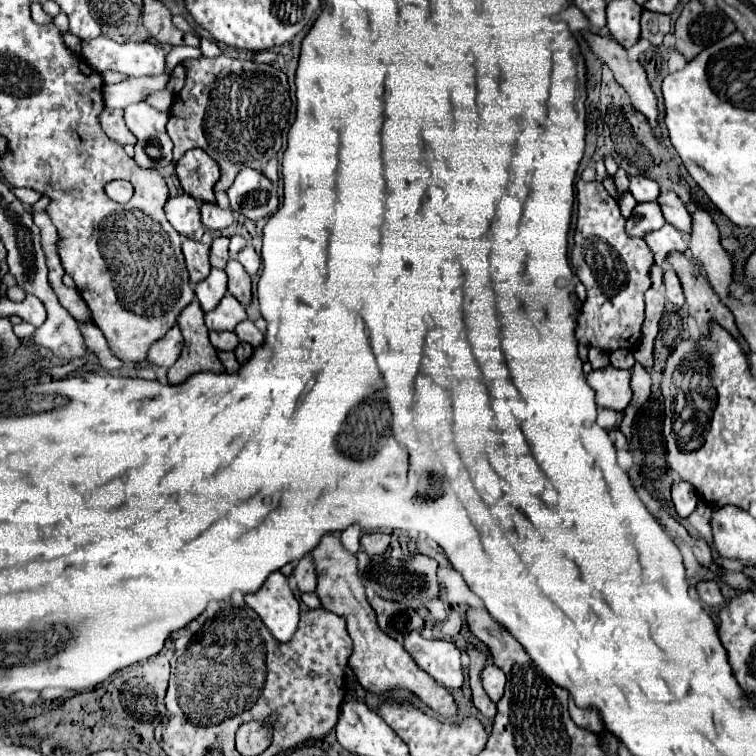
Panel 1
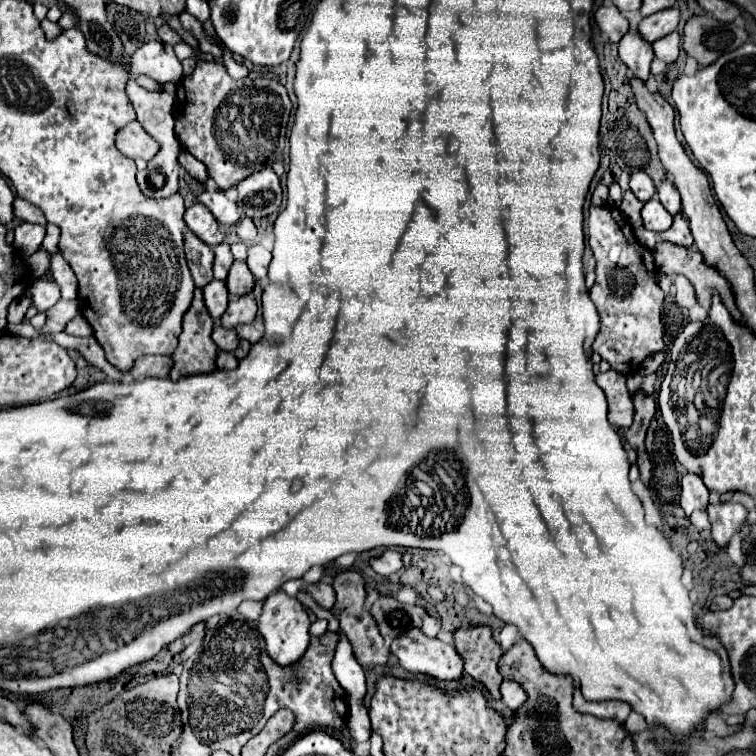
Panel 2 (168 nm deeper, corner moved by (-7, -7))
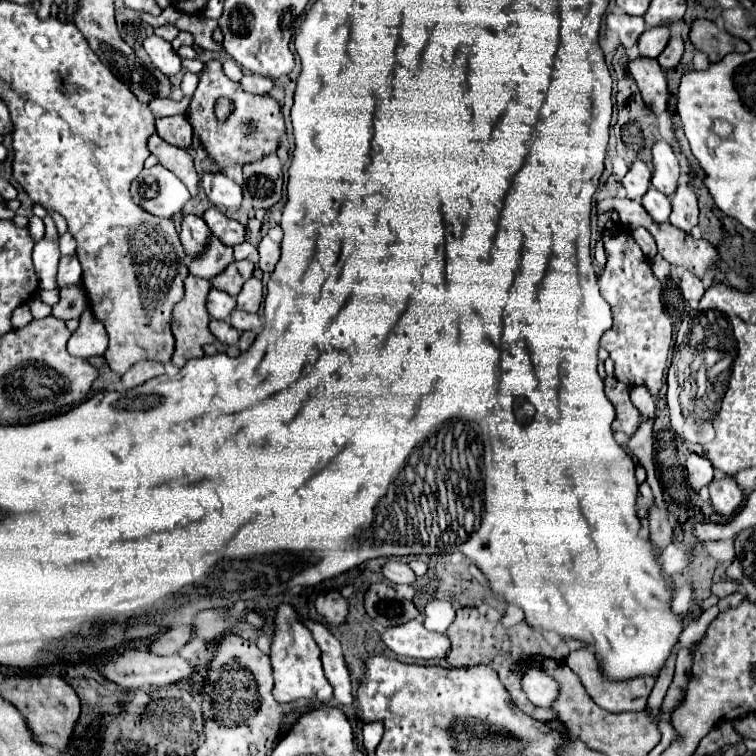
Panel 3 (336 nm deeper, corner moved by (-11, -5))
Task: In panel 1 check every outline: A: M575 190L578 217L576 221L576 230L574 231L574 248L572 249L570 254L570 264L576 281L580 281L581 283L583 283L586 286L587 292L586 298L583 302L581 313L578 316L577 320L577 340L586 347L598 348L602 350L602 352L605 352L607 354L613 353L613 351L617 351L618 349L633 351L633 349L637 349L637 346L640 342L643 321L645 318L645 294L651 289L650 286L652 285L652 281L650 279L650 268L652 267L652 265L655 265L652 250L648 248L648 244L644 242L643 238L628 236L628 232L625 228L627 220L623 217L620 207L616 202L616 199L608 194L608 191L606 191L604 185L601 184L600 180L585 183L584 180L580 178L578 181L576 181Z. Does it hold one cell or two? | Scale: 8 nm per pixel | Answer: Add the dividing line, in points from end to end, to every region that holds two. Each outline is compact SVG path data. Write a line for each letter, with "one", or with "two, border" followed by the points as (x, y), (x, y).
A: one

